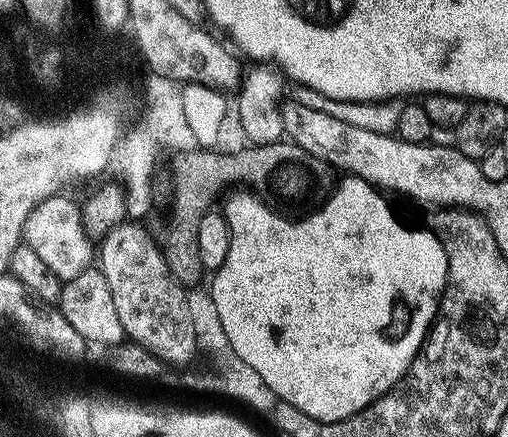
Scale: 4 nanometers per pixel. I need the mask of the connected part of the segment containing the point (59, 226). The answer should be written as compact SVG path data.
M59 195L44 202L32 215L26 224L24 234L25 248L36 251L48 266L48 271L56 275L63 283L72 279L80 279L80 275L93 270L96 265L96 245L86 233L83 206L69 201L69 196Z

